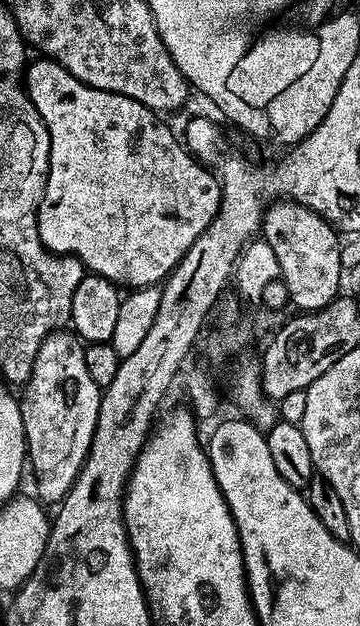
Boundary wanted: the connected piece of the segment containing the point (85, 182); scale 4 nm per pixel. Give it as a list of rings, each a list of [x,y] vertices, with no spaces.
[[[45,56],[39,57],[39,62],[31,61],[29,65],[25,67],[24,70],[24,87],[28,97],[32,104],[35,105],[36,110],[39,112],[40,116],[43,118],[44,124],[47,126],[48,136],[51,140],[51,152],[50,152],[50,167],[47,172],[47,186],[44,188],[43,198],[40,200],[39,210],[38,210],[38,228],[40,240],[51,251],[52,254],[71,254],[74,255],[83,263],[85,269],[91,274],[98,274],[100,277],[107,278],[108,281],[114,283],[118,288],[141,288],[143,286],[158,286],[163,280],[170,277],[170,274],[178,266],[178,262],[183,256],[188,252],[188,248],[192,248],[192,244],[202,233],[204,228],[208,228],[208,224],[212,224],[212,220],[216,216],[216,212],[220,208],[222,203],[222,184],[218,181],[217,177],[207,167],[203,166],[189,150],[186,149],[185,145],[161,122],[159,115],[153,110],[149,110],[144,104],[140,104],[136,100],[132,100],[128,96],[123,94],[117,94],[116,92],[108,92],[107,90],[101,90],[100,88],[92,88],[88,84],[84,84],[80,80],[76,80],[76,76],[72,76],[72,72],[68,72],[59,62],[53,62],[51,58]]]

